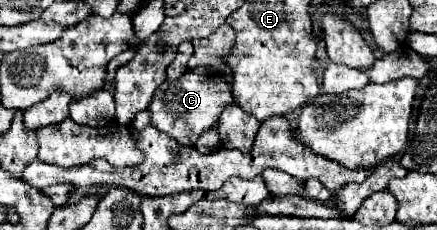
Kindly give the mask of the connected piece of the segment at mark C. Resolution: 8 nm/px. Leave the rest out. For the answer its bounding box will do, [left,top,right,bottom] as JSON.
[147,68,233,145]

